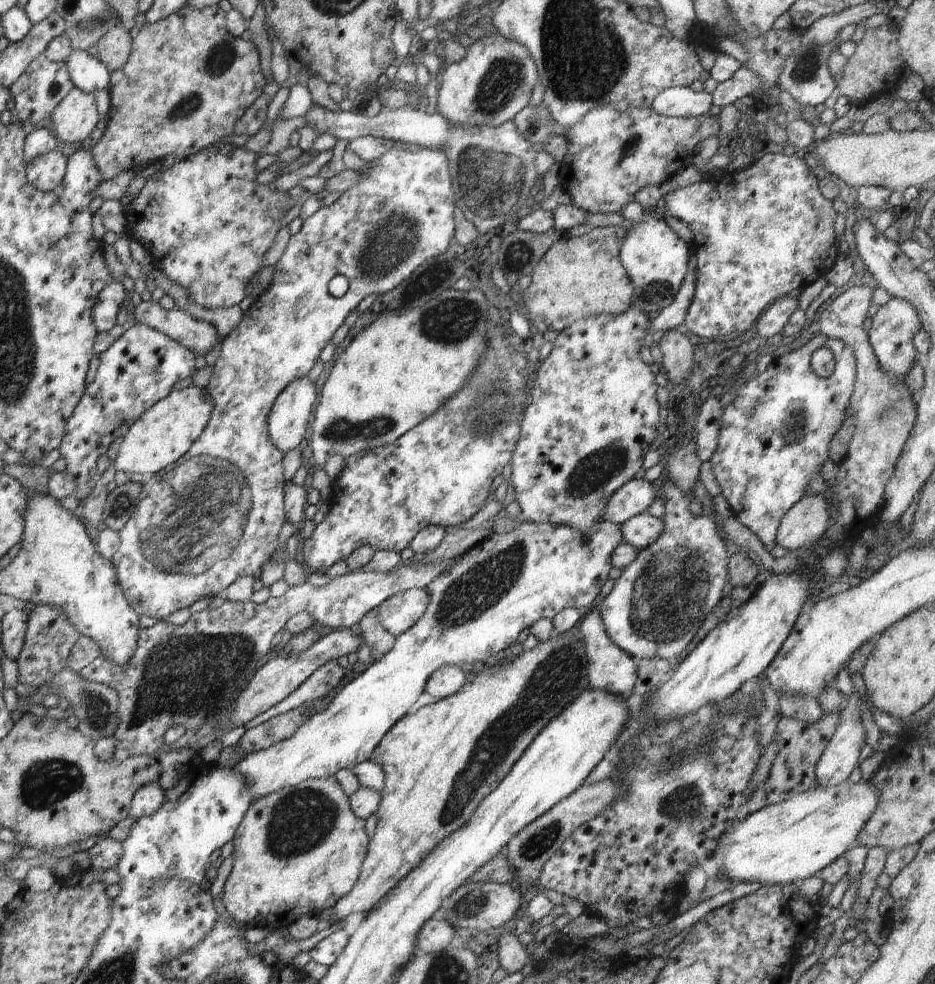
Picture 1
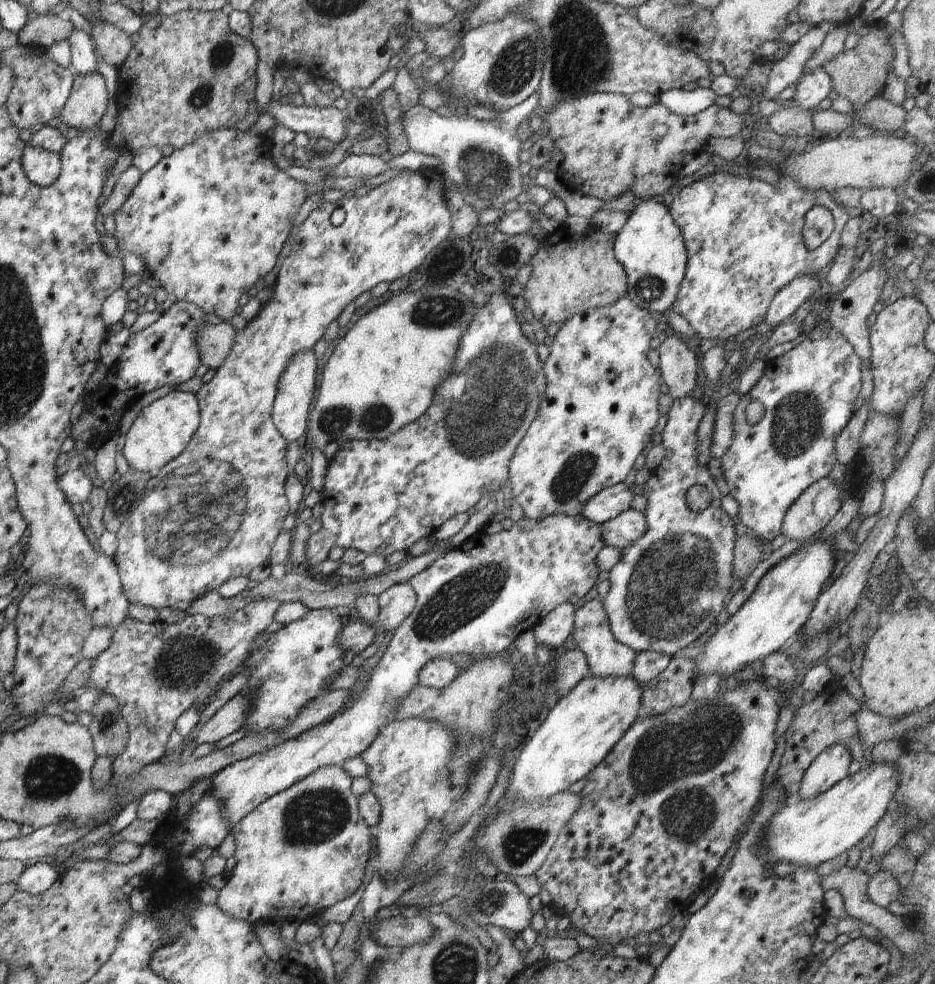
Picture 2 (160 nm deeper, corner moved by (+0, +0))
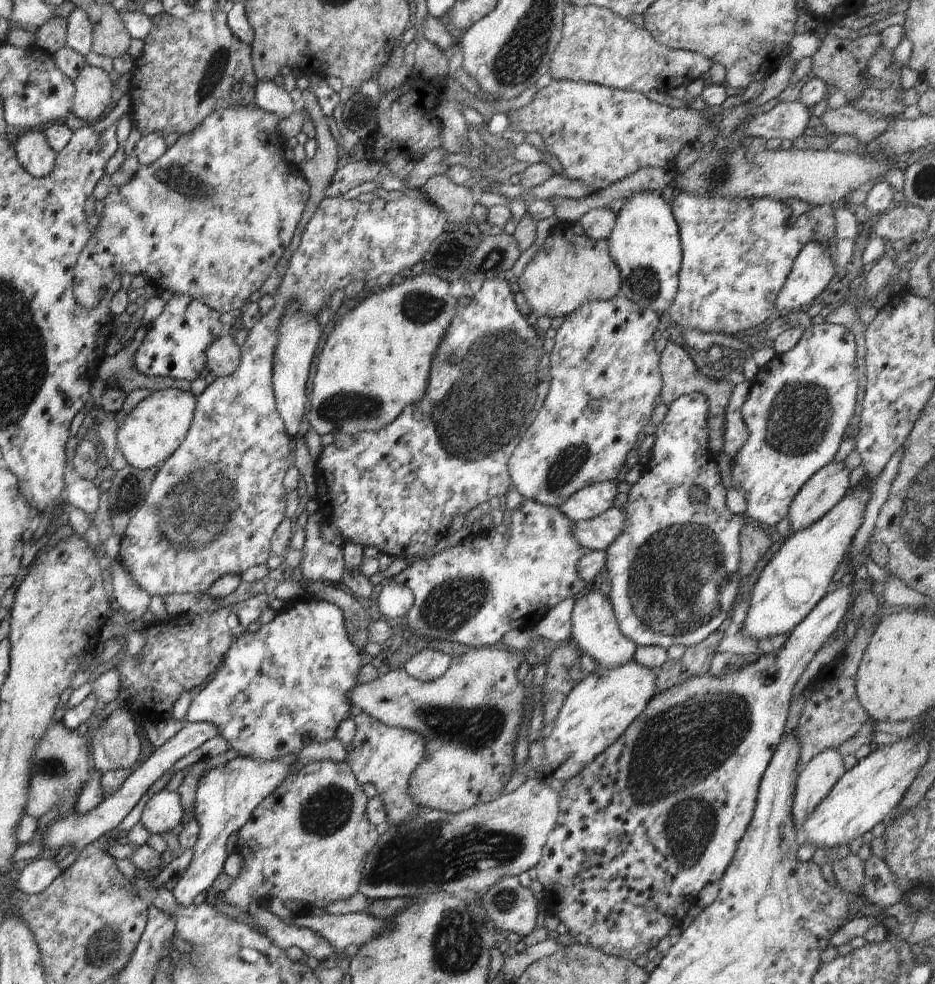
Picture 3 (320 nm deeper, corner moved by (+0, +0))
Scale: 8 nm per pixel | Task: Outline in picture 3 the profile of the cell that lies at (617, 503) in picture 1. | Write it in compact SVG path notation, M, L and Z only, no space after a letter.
M614 481L599 482L573 492L559 507L571 521L594 518L614 504L616 491Z

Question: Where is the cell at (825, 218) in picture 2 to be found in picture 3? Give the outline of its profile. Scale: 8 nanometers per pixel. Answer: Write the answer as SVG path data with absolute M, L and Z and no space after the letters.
M818 241L807 242L798 253L798 256L795 256L793 267L785 280L782 290L778 293L776 299L778 312L794 311L802 308L802 306L808 306L810 302L814 302L826 290L829 282L837 277L836 269L836 264L833 262L831 255L831 248L826 248Z

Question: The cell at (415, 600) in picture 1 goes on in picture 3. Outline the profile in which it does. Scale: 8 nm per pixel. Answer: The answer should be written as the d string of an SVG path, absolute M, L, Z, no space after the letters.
M390 580L383 586L376 600L383 618L391 620L402 618L410 610L414 597L412 590L404 586L404 583Z

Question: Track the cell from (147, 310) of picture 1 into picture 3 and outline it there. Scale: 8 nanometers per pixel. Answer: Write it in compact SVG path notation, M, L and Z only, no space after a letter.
M227 328L206 349L205 355L206 372L212 372L216 378L236 373L241 363L241 348L236 344L232 330Z

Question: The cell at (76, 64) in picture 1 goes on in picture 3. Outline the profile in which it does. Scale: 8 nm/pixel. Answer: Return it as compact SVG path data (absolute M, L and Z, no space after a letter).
M75 9L65 19L67 22L66 46L72 47L84 58L91 50L93 28L85 10Z

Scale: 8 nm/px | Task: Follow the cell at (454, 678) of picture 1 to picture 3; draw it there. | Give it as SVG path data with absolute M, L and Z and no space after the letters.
M423 649L407 660L403 669L422 682L440 678L451 663L449 654L434 649Z

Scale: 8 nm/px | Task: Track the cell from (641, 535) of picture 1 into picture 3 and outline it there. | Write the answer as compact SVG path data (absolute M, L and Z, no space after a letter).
M610 507L591 519L573 521L572 536L576 542L591 551L604 551L622 534L627 516L622 509Z

